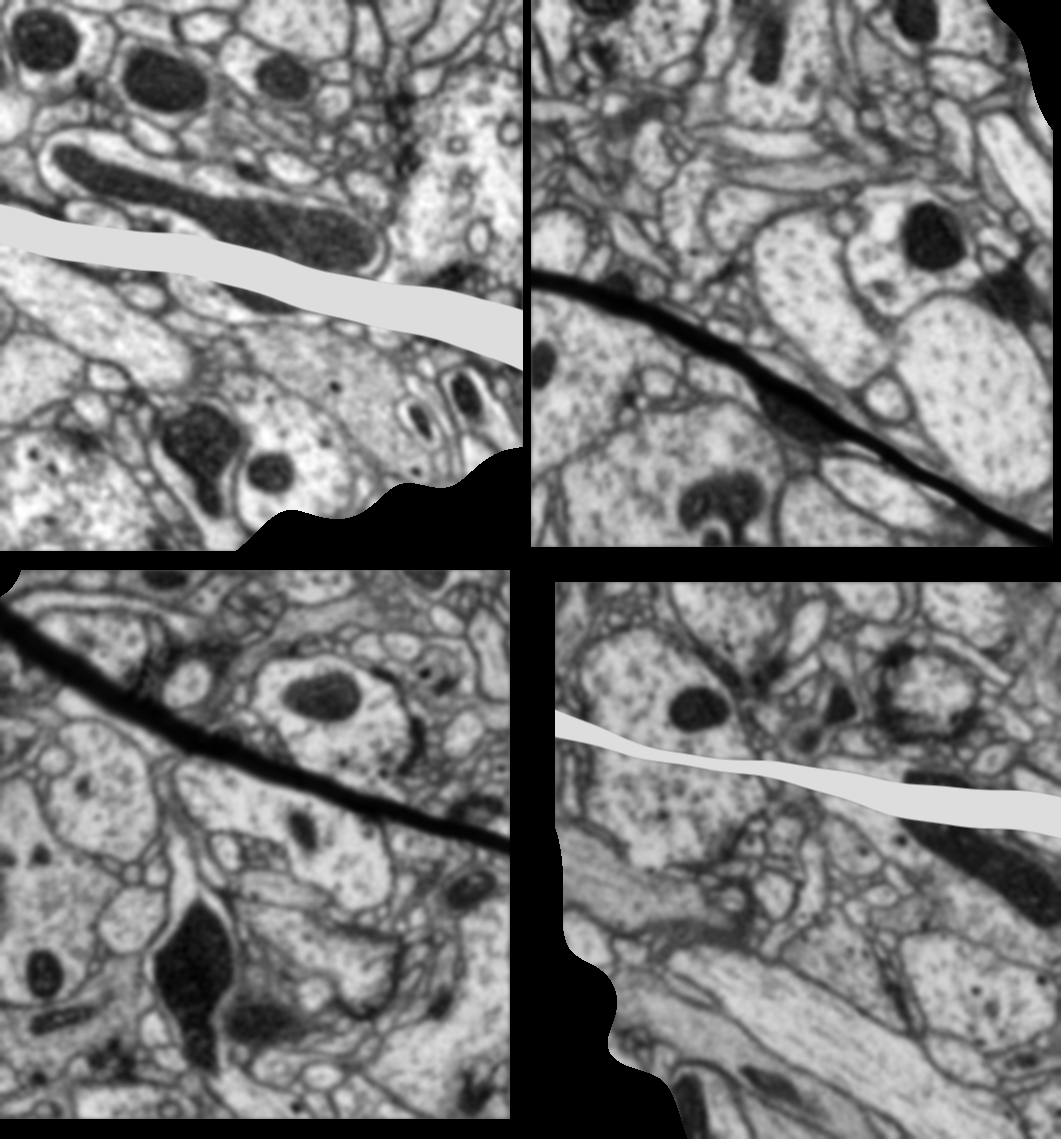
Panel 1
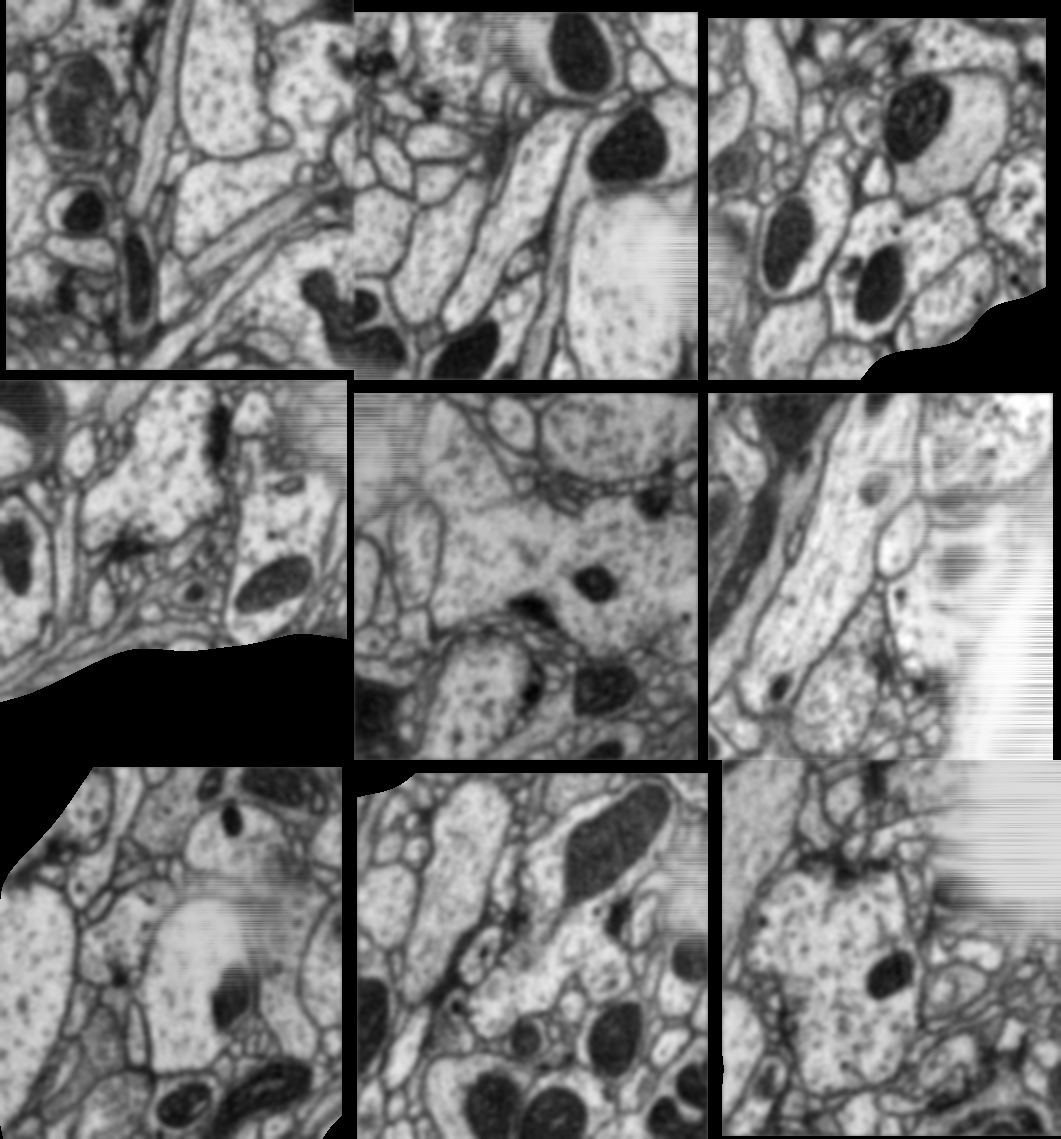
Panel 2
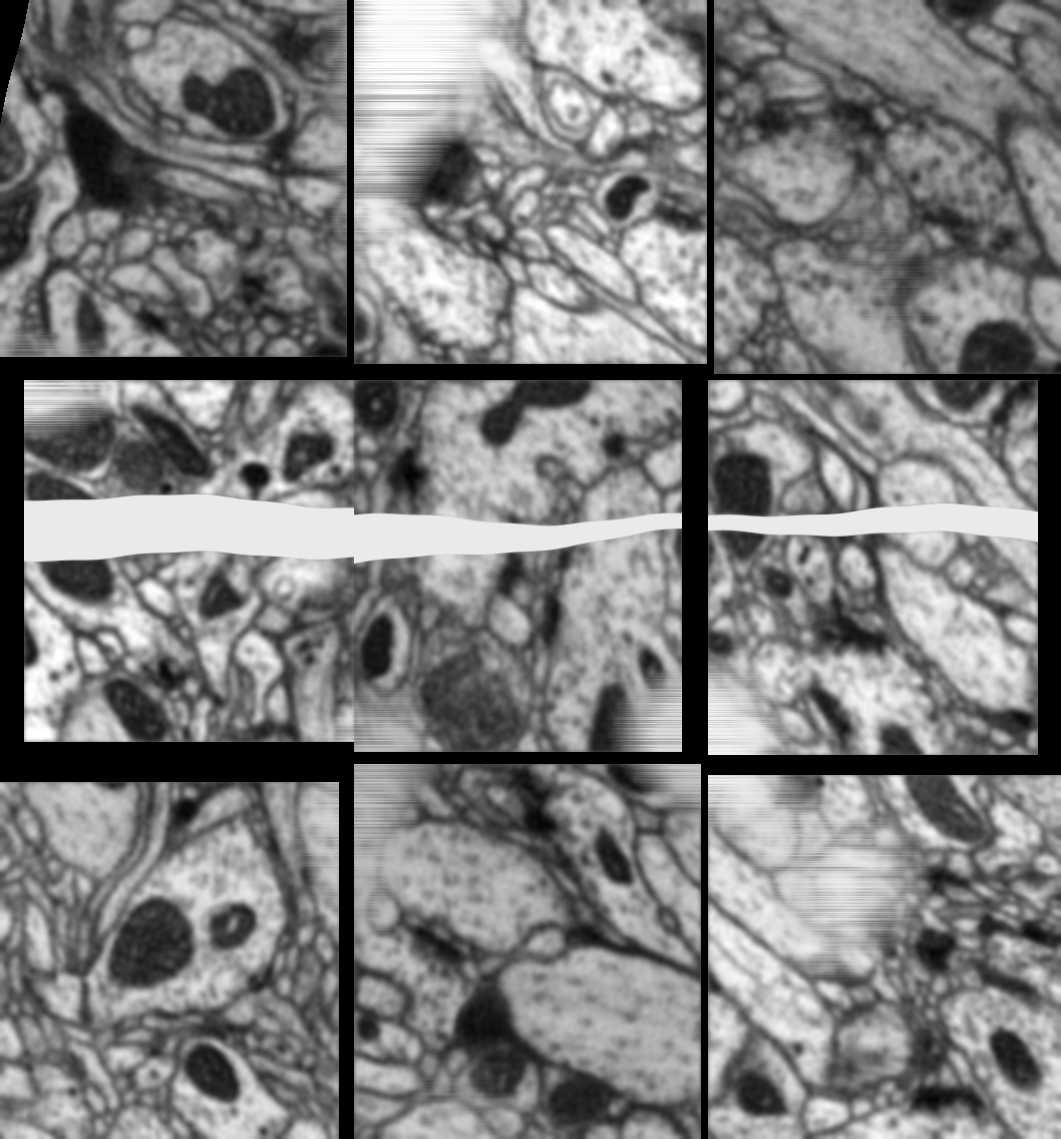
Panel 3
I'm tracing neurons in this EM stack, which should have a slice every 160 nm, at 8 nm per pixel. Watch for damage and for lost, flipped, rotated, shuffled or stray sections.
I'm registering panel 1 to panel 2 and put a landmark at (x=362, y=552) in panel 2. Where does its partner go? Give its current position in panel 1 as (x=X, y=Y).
(x=901, y=619)

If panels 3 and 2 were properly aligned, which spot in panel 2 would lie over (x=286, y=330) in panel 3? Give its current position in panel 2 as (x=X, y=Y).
(x=229, y=412)

